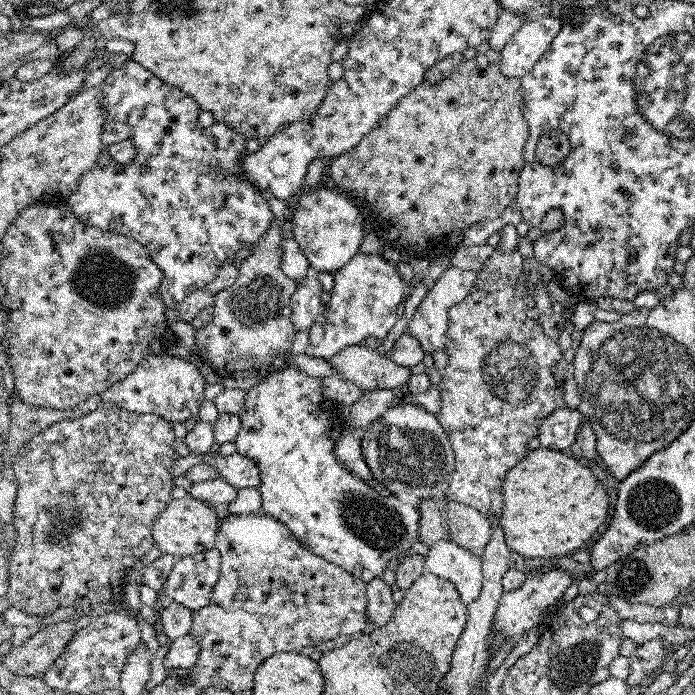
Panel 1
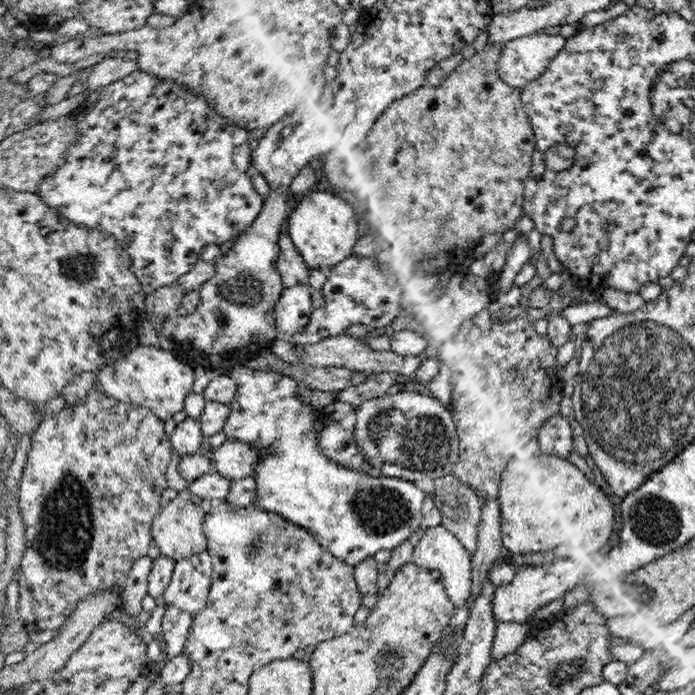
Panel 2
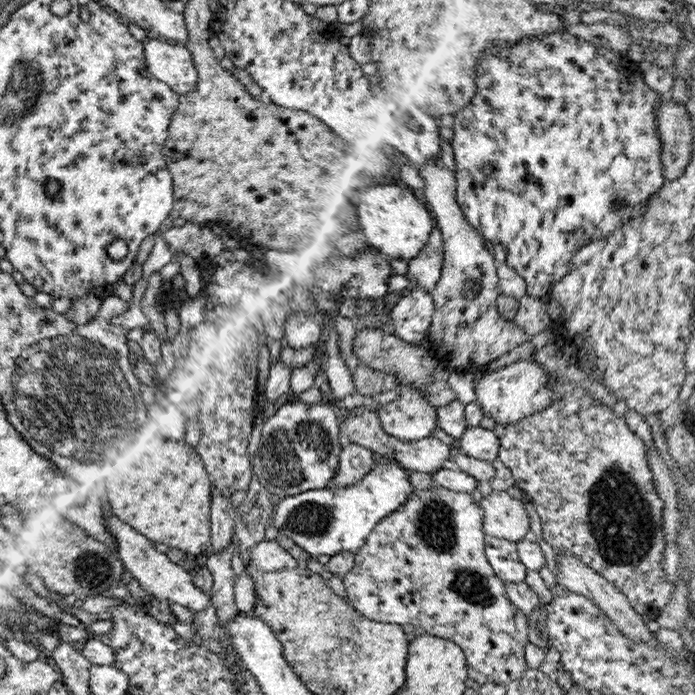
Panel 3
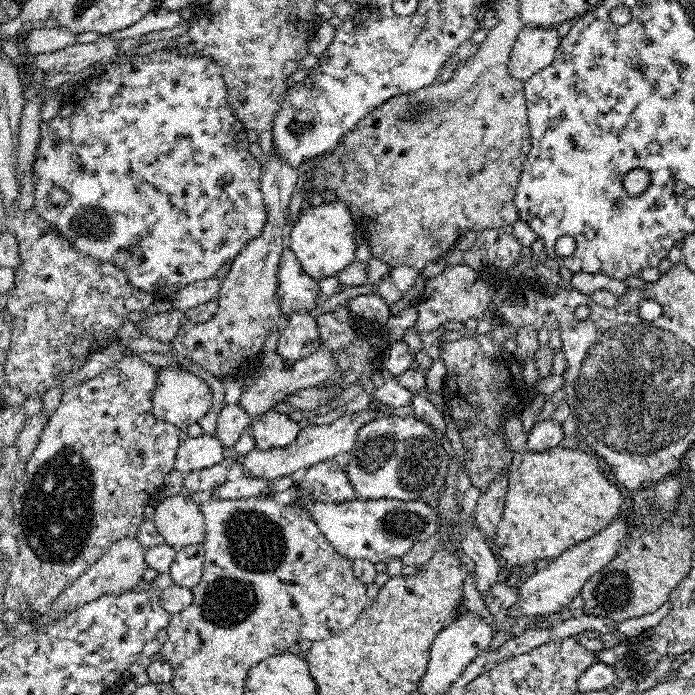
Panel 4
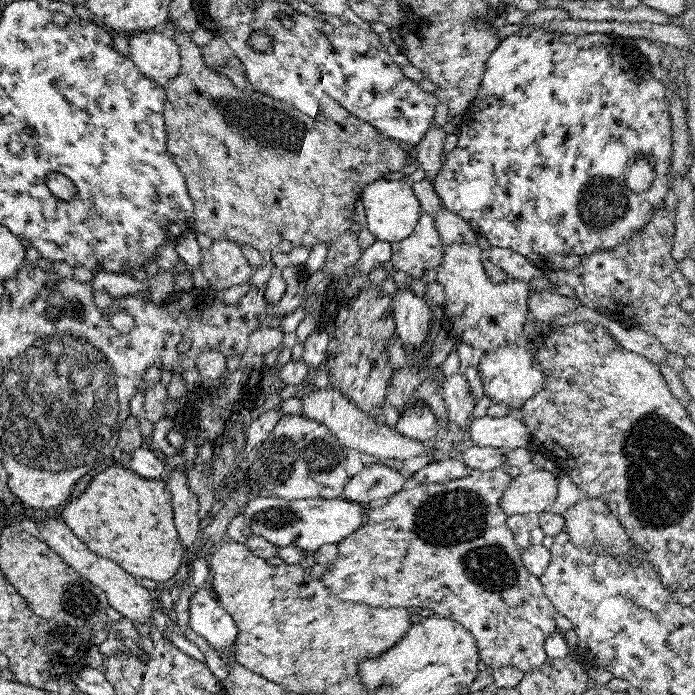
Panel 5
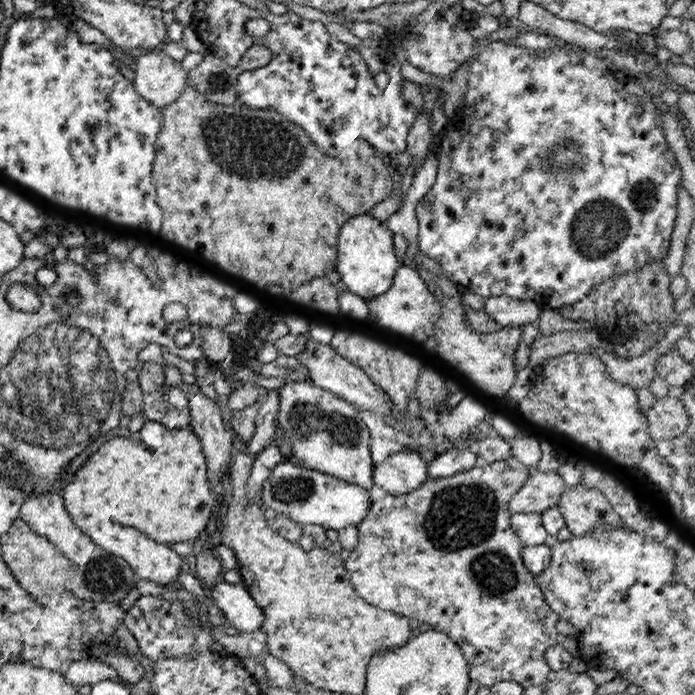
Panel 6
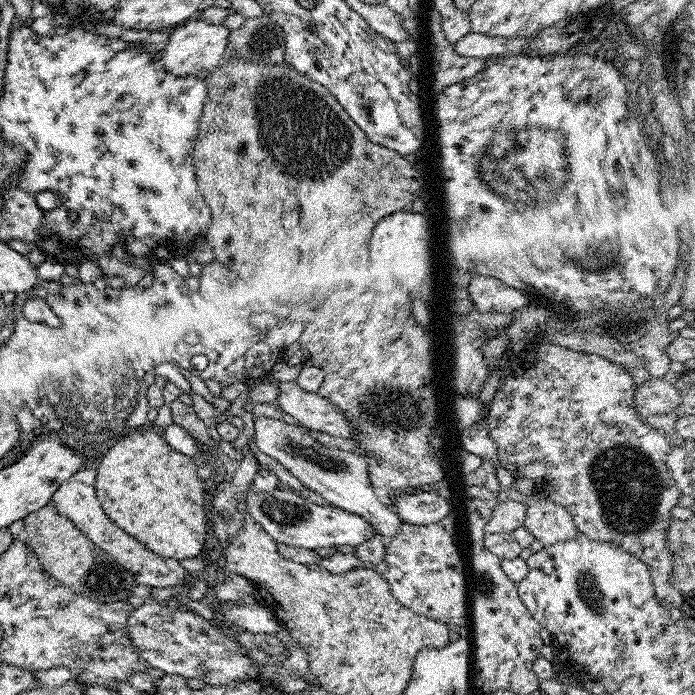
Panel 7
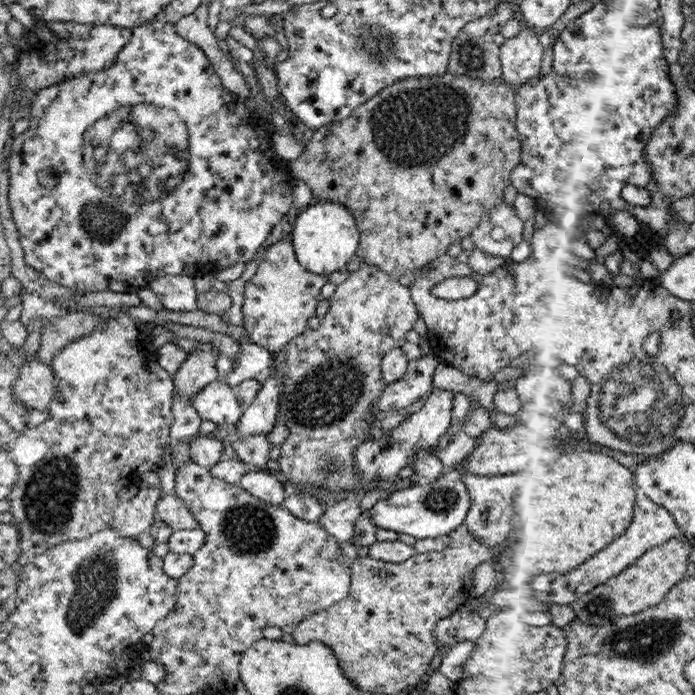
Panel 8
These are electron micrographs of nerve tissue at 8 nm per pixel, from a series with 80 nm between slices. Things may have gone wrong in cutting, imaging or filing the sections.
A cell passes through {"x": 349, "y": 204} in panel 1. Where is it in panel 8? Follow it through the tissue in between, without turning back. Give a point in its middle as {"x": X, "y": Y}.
{"x": 325, "y": 237}

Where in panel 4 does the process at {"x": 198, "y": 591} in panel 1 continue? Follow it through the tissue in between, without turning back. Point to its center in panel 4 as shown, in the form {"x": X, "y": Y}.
{"x": 187, "y": 570}

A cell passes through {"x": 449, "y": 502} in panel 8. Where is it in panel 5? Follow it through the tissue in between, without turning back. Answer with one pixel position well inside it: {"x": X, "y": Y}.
{"x": 312, "y": 523}

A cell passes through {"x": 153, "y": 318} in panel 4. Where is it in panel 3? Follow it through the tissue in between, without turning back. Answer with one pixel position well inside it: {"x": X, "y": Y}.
{"x": 530, "y": 315}

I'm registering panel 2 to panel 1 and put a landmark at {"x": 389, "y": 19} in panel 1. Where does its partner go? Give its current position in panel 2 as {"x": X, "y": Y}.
{"x": 387, "y": 21}

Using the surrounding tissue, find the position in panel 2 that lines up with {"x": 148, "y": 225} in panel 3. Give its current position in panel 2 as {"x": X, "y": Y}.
{"x": 547, "y": 227}

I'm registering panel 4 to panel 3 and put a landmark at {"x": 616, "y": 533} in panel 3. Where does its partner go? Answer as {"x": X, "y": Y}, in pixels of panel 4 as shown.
{"x": 65, "y": 529}

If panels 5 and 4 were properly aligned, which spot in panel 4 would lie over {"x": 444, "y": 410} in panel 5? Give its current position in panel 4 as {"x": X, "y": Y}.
{"x": 246, "y": 428}

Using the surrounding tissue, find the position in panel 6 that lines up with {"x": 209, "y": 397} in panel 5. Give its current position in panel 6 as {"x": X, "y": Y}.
{"x": 209, "y": 357}

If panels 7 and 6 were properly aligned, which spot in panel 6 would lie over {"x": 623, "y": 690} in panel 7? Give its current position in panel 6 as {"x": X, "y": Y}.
{"x": 654, "y": 679}

